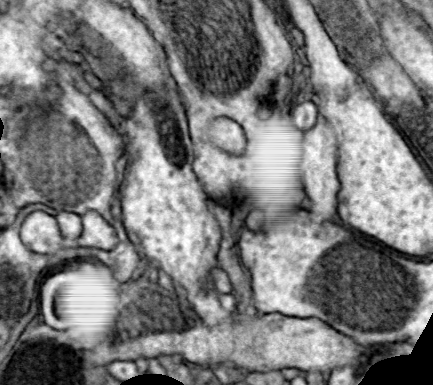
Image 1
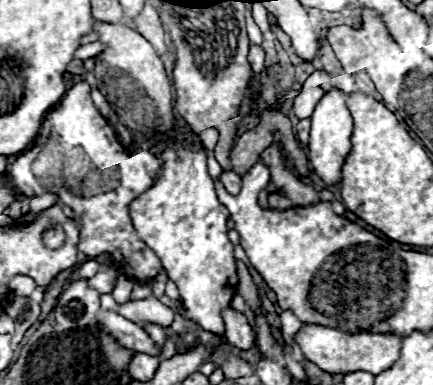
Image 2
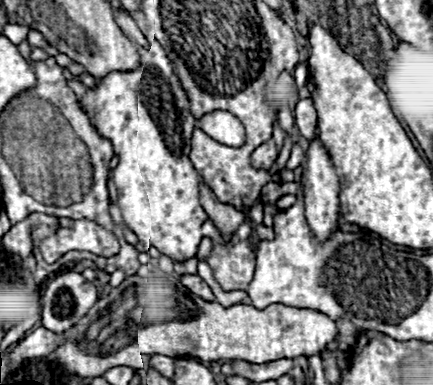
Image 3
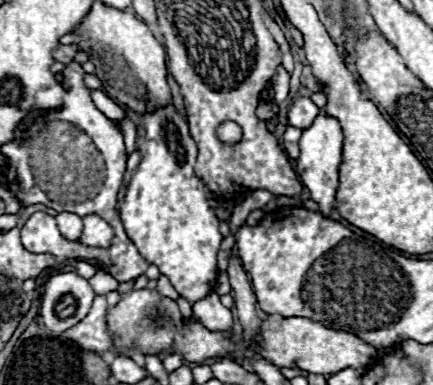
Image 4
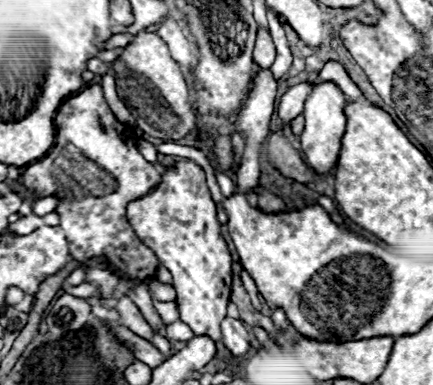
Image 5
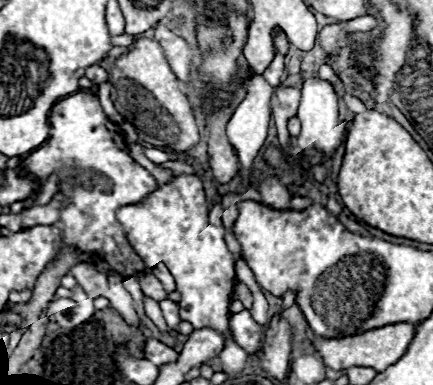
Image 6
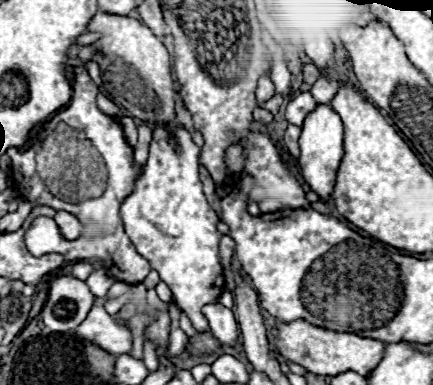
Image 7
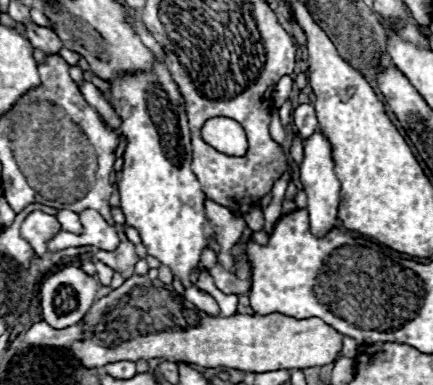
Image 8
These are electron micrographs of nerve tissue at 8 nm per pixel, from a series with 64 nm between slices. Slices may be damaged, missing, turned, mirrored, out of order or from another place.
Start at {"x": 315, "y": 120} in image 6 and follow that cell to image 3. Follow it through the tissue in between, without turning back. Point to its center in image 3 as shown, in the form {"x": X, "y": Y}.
{"x": 321, "y": 193}

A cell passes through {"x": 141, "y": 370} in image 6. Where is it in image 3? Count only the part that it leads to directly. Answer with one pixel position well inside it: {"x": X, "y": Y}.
{"x": 120, "y": 377}

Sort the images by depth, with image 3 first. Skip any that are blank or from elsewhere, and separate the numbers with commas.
3, 8, 1, 4, 7, 2, 5, 6

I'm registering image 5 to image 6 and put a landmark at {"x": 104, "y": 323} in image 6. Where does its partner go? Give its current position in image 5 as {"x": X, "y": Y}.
{"x": 99, "y": 328}

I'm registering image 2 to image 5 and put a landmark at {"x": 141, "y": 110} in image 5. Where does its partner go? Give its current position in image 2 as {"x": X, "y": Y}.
{"x": 130, "y": 111}

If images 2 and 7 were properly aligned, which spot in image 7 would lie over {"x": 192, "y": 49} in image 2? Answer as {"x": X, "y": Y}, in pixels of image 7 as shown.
{"x": 201, "y": 46}

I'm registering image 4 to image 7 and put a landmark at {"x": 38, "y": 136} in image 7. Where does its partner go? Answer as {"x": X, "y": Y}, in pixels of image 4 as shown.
{"x": 38, "y": 136}

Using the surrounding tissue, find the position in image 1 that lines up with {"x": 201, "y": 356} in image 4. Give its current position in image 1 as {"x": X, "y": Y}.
{"x": 201, "y": 356}

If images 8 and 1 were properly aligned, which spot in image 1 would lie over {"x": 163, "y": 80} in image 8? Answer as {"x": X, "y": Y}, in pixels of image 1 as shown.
{"x": 163, "y": 80}

